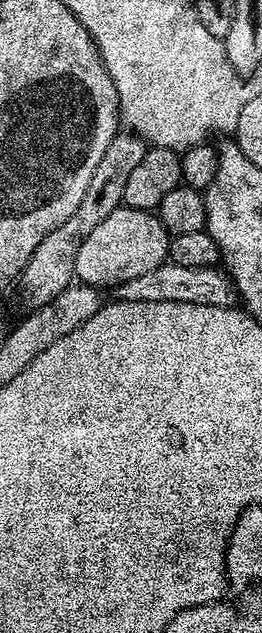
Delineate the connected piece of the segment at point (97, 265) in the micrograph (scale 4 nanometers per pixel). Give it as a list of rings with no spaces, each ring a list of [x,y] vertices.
[[[115,209],[82,243],[78,251],[76,277],[85,285],[101,291],[111,290],[117,285],[161,269],[170,257],[170,234],[159,216],[147,209]]]

